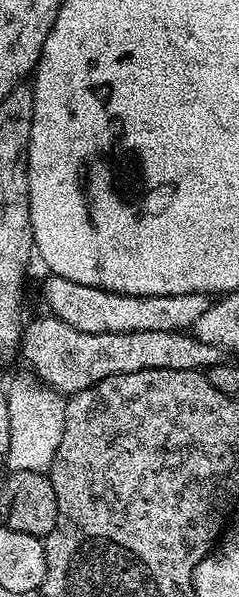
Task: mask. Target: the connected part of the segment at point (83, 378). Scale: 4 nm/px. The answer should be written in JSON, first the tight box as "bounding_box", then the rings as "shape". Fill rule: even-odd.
{"bounding_box":[19,315,223,395],"shape":[[[44,315],[28,322],[25,334],[21,337],[19,350],[20,360],[25,360],[33,370],[32,376],[43,385],[62,395],[72,395],[107,379],[111,375],[131,375],[131,371],[148,369],[170,369],[171,371],[208,371],[212,365],[222,364],[223,350],[211,343],[203,343],[198,337],[188,332],[172,333],[171,331],[131,331],[130,333],[88,333],[75,331],[58,317]]]}

